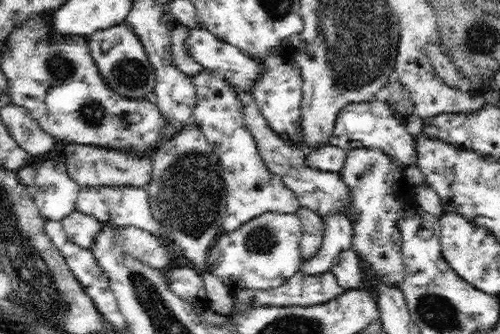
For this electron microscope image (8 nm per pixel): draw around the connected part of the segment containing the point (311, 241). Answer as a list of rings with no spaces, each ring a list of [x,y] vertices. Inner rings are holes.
[[[303,205],[296,212],[302,223],[300,238],[300,252],[303,260],[313,259],[318,254],[323,241],[324,222],[316,209]]]

